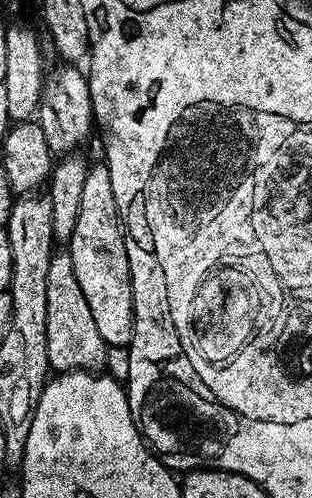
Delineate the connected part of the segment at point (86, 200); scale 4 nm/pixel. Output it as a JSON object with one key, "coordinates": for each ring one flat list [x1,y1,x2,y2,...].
{"coordinates":[[93,164,82,188,82,205,70,242,74,263,74,275,78,275,78,287,86,295,86,303,94,314,94,323,102,339,109,345,127,347,132,341,134,323,134,299,130,259,126,255,125,232,116,209,114,187,110,187,110,171,107,164]]}

